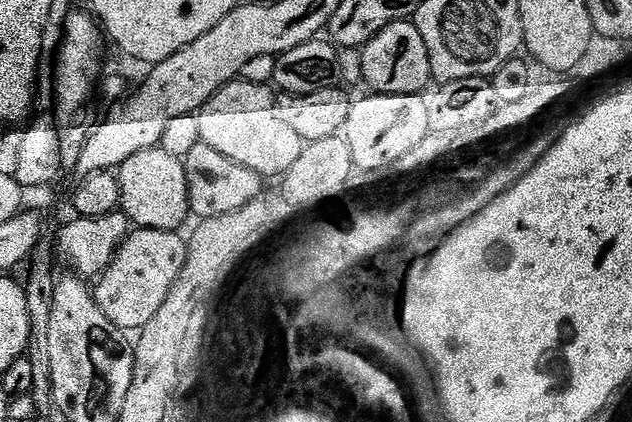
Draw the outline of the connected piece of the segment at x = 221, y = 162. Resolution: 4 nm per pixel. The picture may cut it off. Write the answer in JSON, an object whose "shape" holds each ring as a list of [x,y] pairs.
{"shape":[[[201,143],[192,147],[192,151],[188,151],[184,159],[184,164],[188,179],[190,212],[195,218],[205,219],[216,215],[228,215],[228,211],[240,211],[240,207],[263,196],[264,179],[259,173],[228,159],[228,155],[220,155],[220,151],[212,147]]]}

